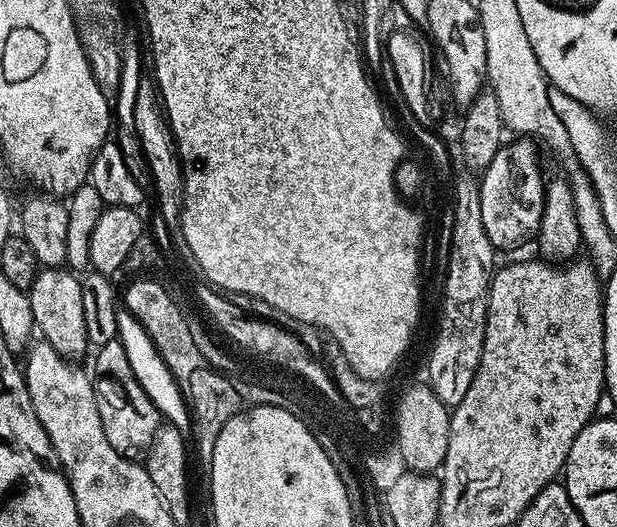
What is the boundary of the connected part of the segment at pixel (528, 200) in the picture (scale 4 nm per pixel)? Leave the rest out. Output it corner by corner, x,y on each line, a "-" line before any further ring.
529,138
514,140
497,152
480,179
483,225
489,240
500,251
519,248
528,241
530,243
539,233
544,210
546,183
539,168
537,144

